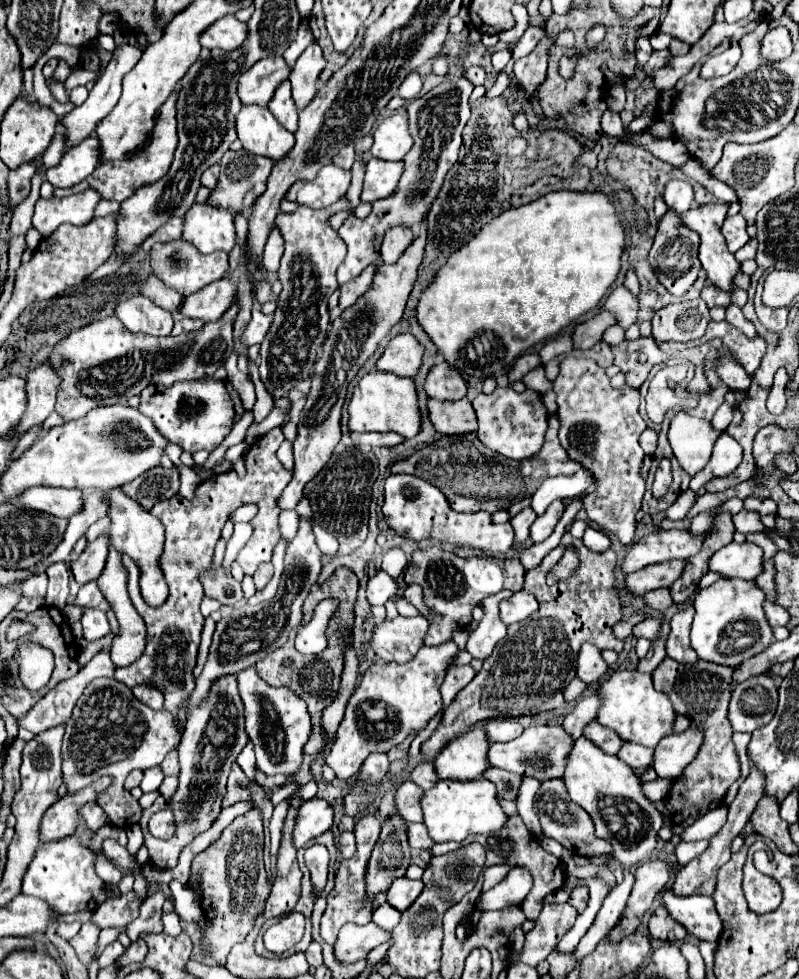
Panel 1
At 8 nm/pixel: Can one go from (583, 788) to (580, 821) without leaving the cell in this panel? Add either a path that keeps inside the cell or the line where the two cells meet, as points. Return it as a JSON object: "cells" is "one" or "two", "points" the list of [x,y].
{"cells":"two","points":[[563,778],[569,799],[588,812],[595,826],[595,837],[609,842],[612,847],[612,853]]}

